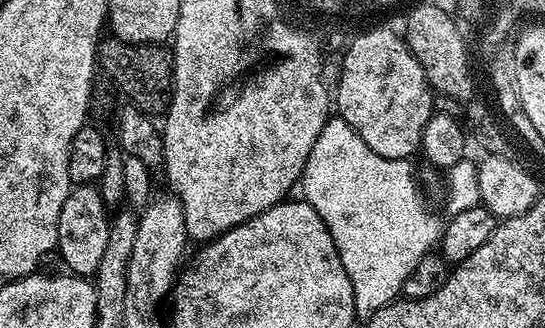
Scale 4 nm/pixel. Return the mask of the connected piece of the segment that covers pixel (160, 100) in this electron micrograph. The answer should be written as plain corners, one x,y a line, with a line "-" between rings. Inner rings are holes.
114,35
102,39
97,45
100,71
105,71
121,87
132,107
154,118
168,112
169,102
173,99
173,58
163,49
155,44
128,44

